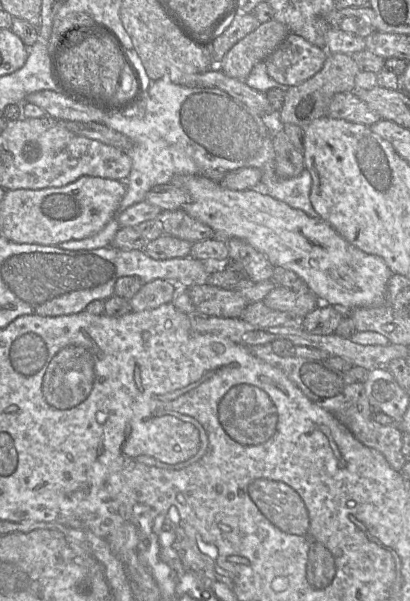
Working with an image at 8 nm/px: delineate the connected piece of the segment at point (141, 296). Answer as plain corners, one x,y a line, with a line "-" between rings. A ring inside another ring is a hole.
155,279
143,284
141,289
131,298
131,310
138,312
155,309
170,303
176,296
176,286
165,279

